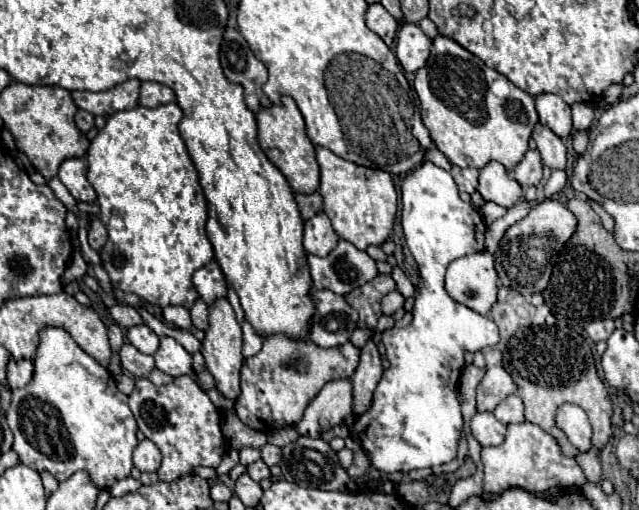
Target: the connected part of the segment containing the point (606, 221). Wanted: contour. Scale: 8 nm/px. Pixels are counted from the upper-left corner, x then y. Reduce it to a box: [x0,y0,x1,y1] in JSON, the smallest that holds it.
[589,201,615,233]

